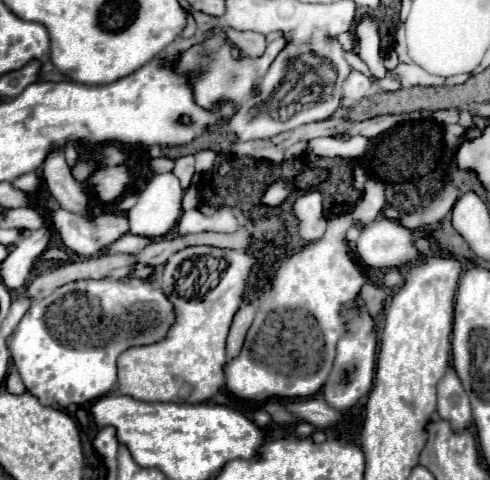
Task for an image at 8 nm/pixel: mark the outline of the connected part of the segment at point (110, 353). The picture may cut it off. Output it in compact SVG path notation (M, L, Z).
M78 280L60 286L52 296L34 302L20 320L16 334L8 338L8 350L26 390L34 394L42 406L82 406L116 388L117 358L124 350L164 340L174 322L176 314L172 302L154 280Z

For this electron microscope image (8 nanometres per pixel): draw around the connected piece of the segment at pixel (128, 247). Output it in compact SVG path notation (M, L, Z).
M124 234L120 236L120 240L116 240L106 252L138 252L144 246L148 246L150 240L144 236L132 236L132 234Z

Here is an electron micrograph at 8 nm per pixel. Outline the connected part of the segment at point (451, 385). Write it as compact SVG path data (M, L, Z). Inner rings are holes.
M448 370L444 380L440 380L438 414L440 414L440 418L446 418L452 424L452 428L456 428L456 430L464 430L472 424L470 398L464 392L462 382L454 370Z

